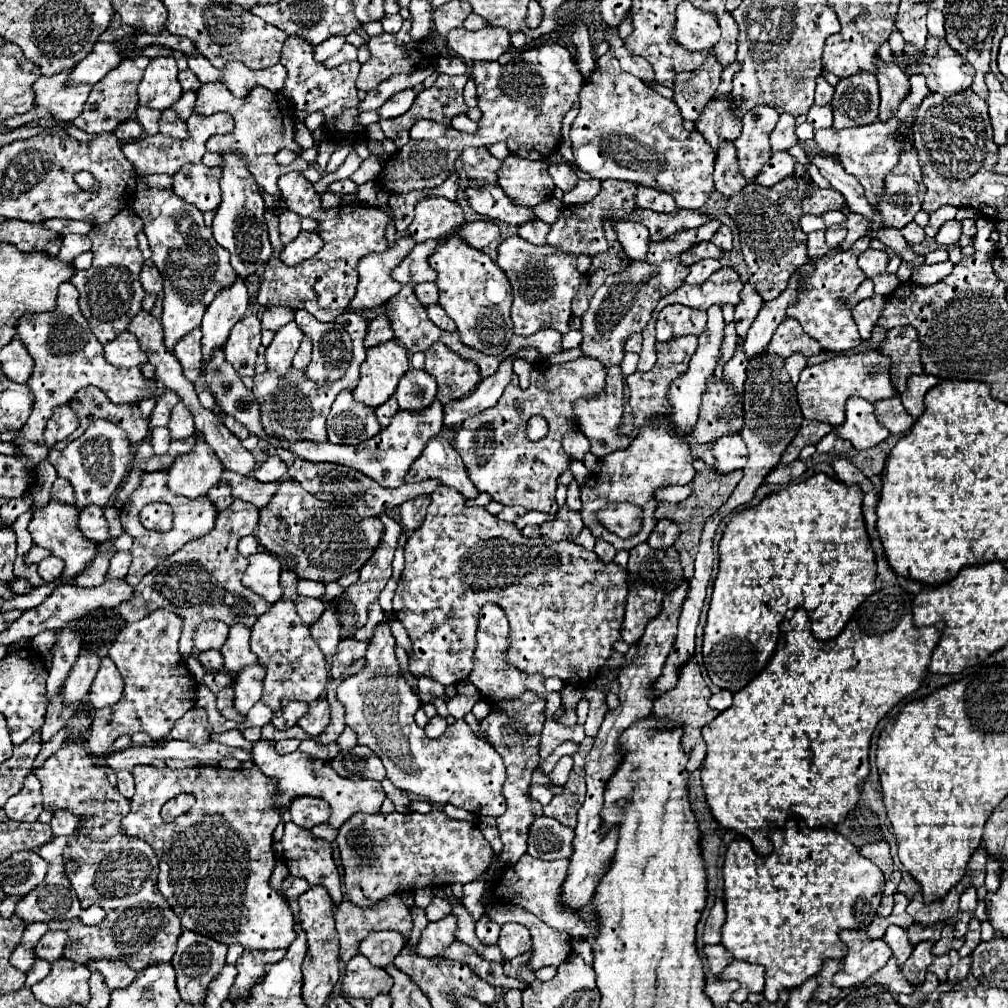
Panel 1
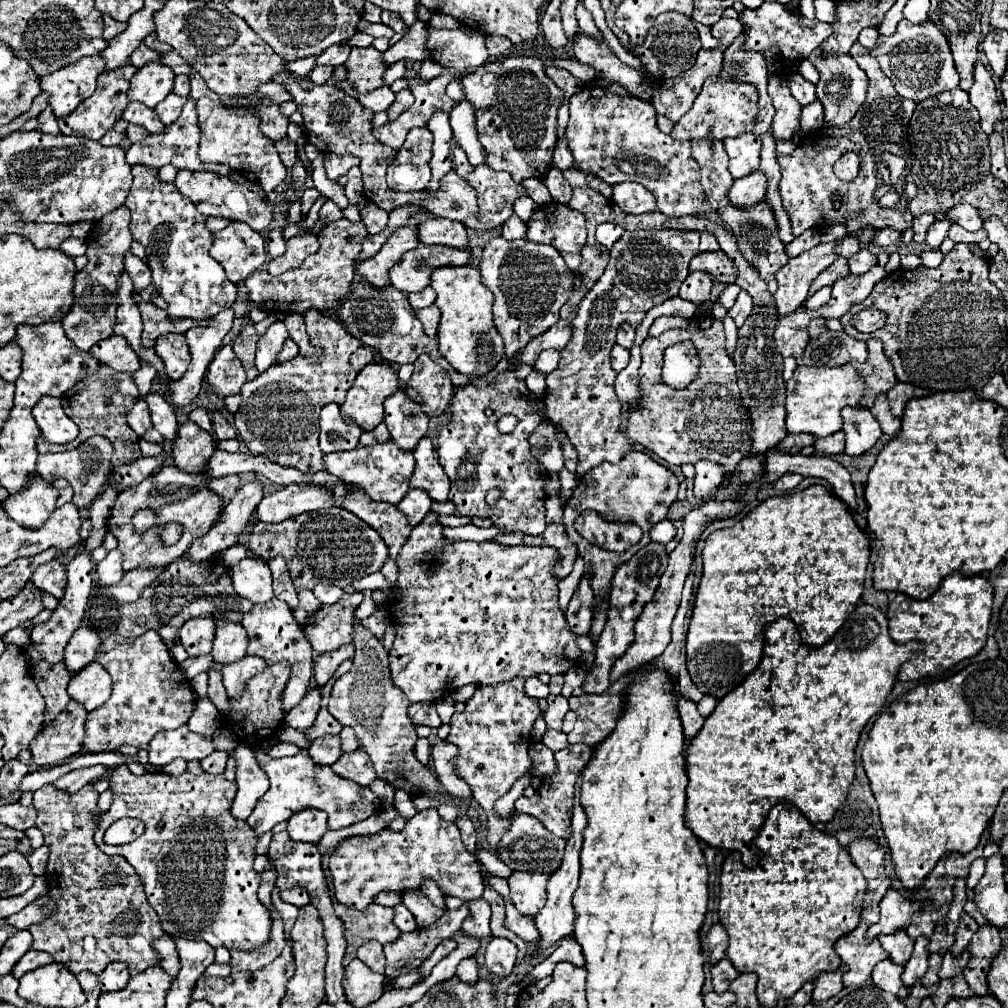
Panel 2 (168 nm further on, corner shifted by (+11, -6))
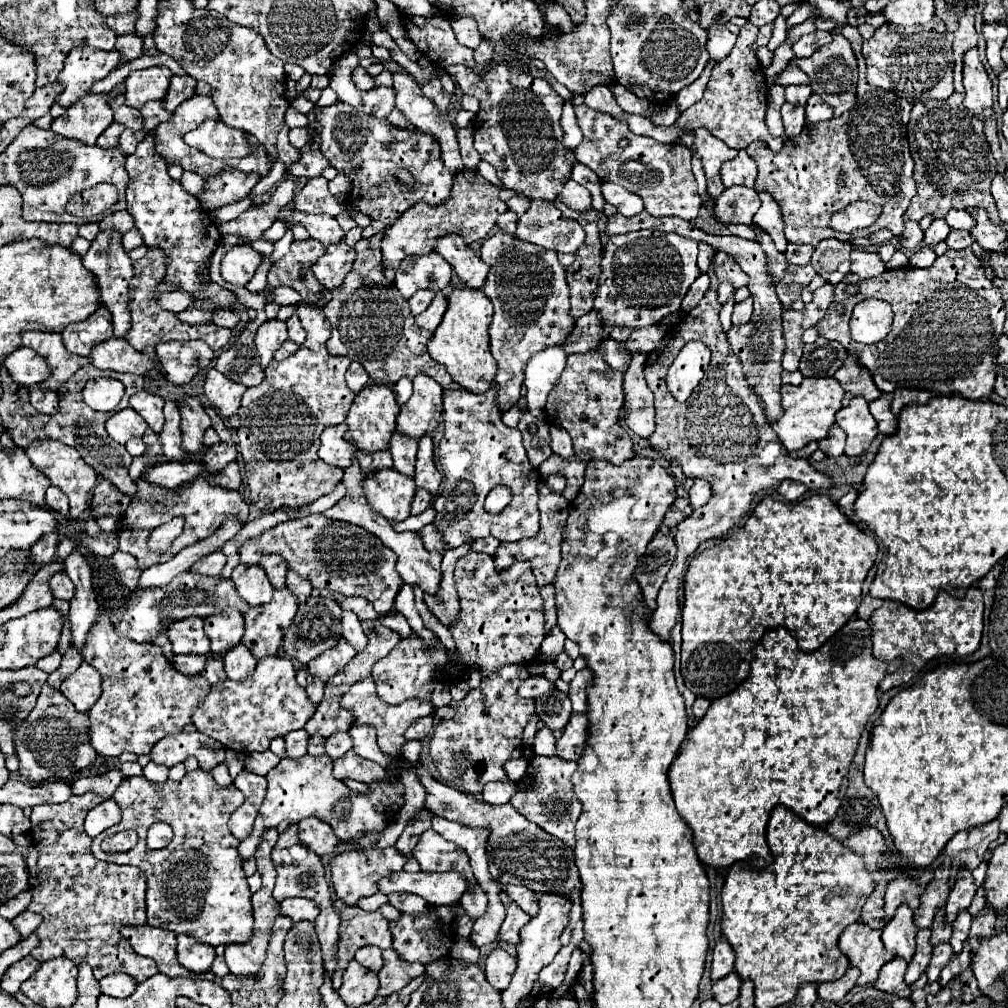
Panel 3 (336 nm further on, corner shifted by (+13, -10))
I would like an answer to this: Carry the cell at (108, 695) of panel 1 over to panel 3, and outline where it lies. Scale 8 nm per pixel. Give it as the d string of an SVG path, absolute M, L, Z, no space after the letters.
M84 661L72 675L62 681L60 693L76 707L76 711L88 713L100 697L100 683L100 673Z

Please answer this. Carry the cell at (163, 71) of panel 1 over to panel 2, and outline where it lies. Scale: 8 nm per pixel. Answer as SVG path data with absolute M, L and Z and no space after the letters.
M146 63L134 73L128 89L128 99L154 109L172 91L172 79L174 73L170 67L162 63Z

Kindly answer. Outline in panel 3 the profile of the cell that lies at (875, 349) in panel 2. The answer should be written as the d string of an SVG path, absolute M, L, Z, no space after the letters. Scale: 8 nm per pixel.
M848 357L844 365L834 373L834 379L842 385L844 389L844 399L842 407L848 405L848 401L856 395L864 395L868 401L878 399L882 393L874 387L874 381L870 379L870 373L864 367L858 367L858 359Z

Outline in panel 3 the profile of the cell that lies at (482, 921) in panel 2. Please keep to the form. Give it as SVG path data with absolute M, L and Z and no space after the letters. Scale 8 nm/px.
M474 885L474 887L468 887L460 899L460 905L466 909L466 913L472 917L472 919L478 919L484 911L486 911L486 905L488 905L488 897L484 893L484 889L480 885Z

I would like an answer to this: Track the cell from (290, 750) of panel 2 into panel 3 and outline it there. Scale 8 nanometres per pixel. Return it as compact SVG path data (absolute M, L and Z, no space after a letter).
M304 729L288 733L284 739L286 739L286 751L288 751L288 757L298 759L298 757L306 755L306 745L308 745L310 735L308 735Z

